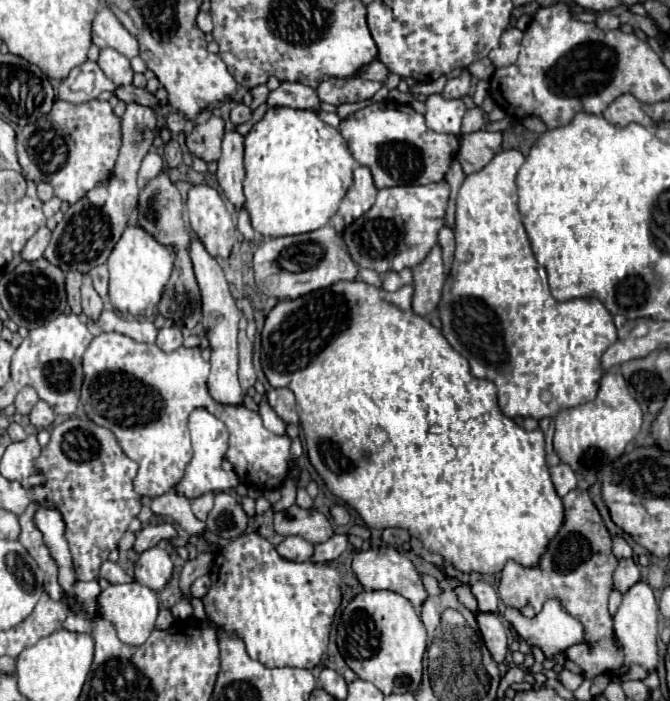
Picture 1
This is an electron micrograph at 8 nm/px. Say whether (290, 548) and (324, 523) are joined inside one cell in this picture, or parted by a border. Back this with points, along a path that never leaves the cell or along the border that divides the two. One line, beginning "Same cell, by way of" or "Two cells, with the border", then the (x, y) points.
Two cells, with the border (281, 538), (298, 535), (308, 540), (308, 542), (312, 542), (312, 544), (315, 545)

